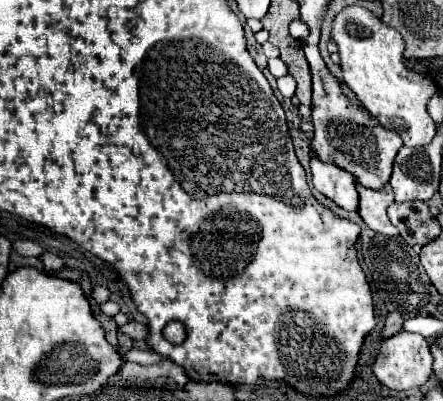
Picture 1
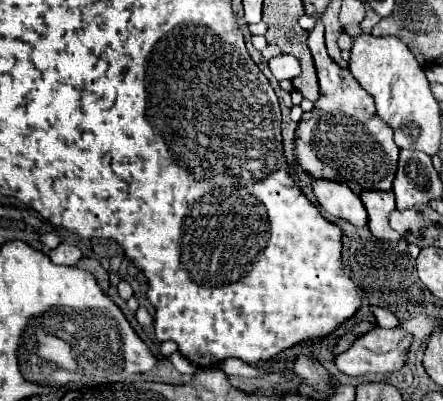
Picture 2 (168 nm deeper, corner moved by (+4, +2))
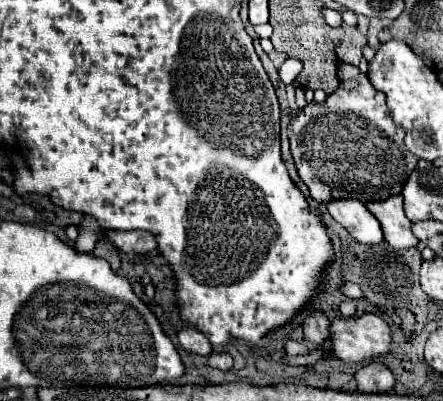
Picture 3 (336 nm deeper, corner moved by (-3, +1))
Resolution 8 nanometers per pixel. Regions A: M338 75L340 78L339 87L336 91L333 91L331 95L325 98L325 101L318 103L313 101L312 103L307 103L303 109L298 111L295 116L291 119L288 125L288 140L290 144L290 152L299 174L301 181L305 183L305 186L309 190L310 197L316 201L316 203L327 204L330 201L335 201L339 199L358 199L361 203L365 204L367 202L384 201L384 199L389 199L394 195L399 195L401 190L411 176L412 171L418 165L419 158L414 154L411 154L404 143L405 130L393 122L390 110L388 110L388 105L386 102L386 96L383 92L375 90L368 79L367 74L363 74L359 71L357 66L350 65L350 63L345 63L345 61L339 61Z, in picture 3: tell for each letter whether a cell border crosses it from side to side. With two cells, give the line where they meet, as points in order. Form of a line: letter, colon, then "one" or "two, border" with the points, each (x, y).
A: one

